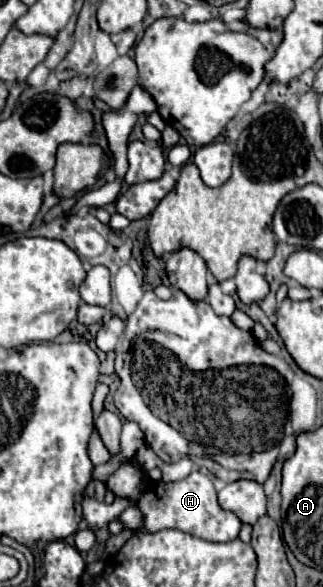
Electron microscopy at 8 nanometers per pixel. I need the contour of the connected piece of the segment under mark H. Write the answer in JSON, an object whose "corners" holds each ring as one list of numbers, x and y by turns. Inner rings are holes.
{"corners":[[131,464,119,466,115,474,109,476,107,488,119,496,131,498,137,508,143,512,143,528,147,532,159,532,161,528,177,528,181,532,187,532,195,538,203,538,209,542,229,542,239,536,241,520,229,512,223,510,217,502,217,490,207,474,201,470,193,470,187,478,171,484,163,482,153,482,149,480,139,468],[139,480,139,482,135,482]]}

